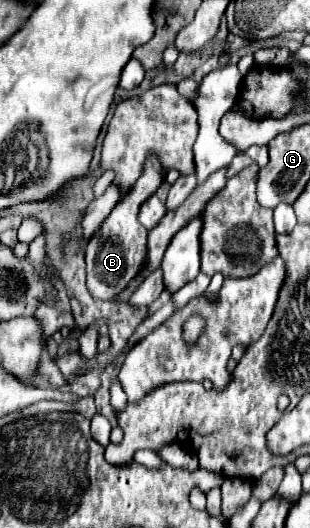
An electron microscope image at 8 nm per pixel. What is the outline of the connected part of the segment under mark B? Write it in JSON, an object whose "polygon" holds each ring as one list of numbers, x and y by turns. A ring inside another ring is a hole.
{"polygon":[[150,157,142,177,128,191,128,195,116,205,116,209,112,209,112,213,106,217,98,233,88,241,86,245,86,287,92,297,112,299,116,293,128,287,128,281,132,281,132,277,136,277,136,273,140,271,140,265,144,265,144,245,146,245,148,231,138,221,138,207,156,193,160,183,162,183,162,167,154,157]]}

